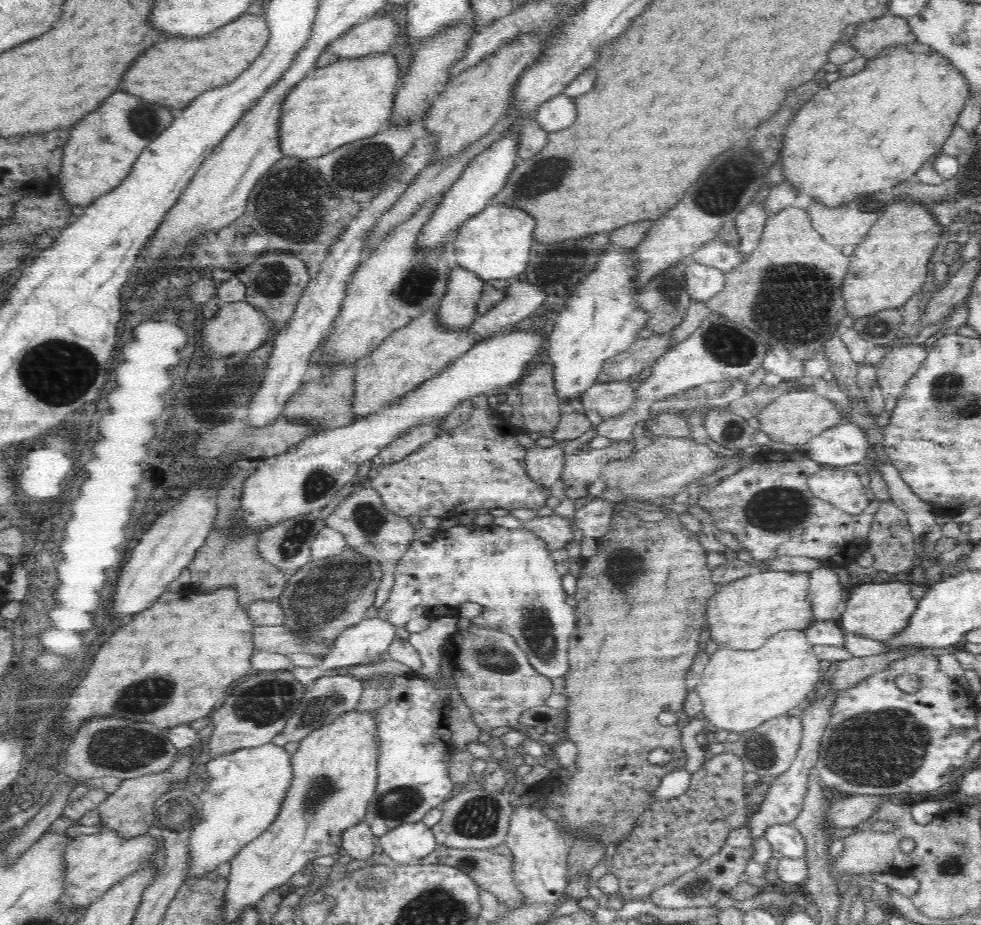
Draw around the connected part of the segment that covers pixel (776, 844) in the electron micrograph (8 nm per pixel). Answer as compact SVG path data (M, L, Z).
M790 823L772 826L765 835L776 857L806 859L806 844L800 832Z

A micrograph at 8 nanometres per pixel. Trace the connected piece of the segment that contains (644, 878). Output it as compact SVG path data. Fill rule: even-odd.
M721 753L714 755L694 773L688 790L672 800L658 800L652 802L652 806L646 809L638 818L633 828L633 833L629 835L622 845L618 846L612 857L612 873L619 882L617 893L622 896L623 903L647 896L659 889L661 886L674 881L682 874L695 870L707 858L714 856L725 846L727 837L736 828L747 826L748 801L744 793L744 768L740 757L732 753Z

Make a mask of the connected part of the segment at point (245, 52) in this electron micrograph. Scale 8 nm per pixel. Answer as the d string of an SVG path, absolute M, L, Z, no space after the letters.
M241 14L236 20L228 22L220 28L213 30L208 36L202 38L168 38L162 44L154 44L152 48L148 48L144 52L144 56L140 56L130 70L124 76L122 88L134 96L140 96L144 100L151 103L158 103L166 108L186 108L194 98L198 98L202 92L224 86L226 82L232 82L239 76L243 70L246 70L251 62L259 57L267 45L269 39L269 30L264 15Z

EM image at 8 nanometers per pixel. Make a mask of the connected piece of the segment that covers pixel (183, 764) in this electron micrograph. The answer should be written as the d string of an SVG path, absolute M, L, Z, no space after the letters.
M196 747L183 749L178 758L166 769L159 773L152 773L133 779L126 779L112 793L109 798L102 802L97 808L103 825L103 830L112 830L120 834L121 838L136 838L153 831L153 816L155 802L166 792L174 788L174 784L182 784L192 772L194 764L194 751Z

